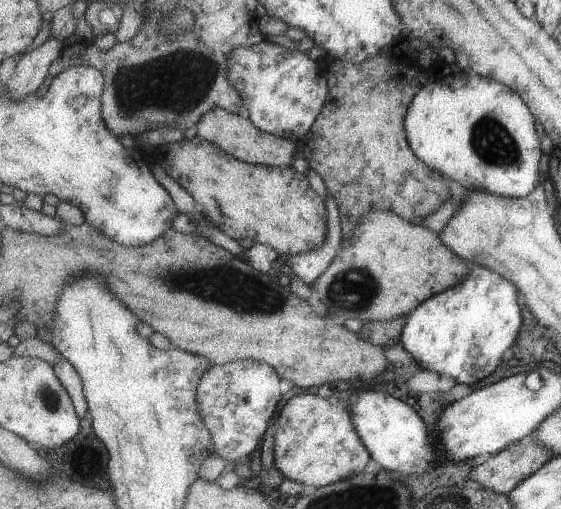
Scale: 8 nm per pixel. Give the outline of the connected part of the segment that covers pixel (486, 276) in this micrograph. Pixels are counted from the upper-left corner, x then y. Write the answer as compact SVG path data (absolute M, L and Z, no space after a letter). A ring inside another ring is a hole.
M471 263L470 265L472 273L468 275L464 283L433 295L408 315L408 323L400 337L401 345L414 358L414 365L418 371L430 370L440 375L452 375L454 379L457 379L456 383L465 383L469 386L488 377L498 369L498 366L502 366L505 356L516 343L520 329L524 325L519 287L487 267ZM472 345L480 348L480 353L476 356L470 355L468 351Z

